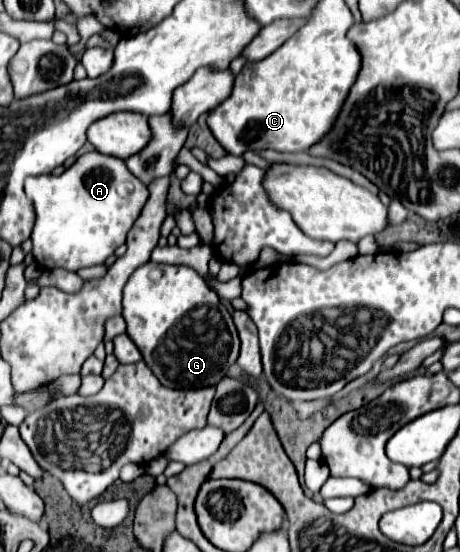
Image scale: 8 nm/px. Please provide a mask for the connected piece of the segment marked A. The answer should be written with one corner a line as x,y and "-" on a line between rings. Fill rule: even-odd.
92,151
92,153
78,157
76,163
58,177
38,175
38,177
26,179
26,193
34,201
34,209
36,209
36,223
30,235
34,243
32,255
36,263
42,269
64,267
68,271
78,271
82,267
104,263
114,253
114,249
126,241
126,235
132,223
138,219
148,199
146,185
140,179
132,177
132,173
128,173
126,161
112,157
112,155
104,155
100,151

